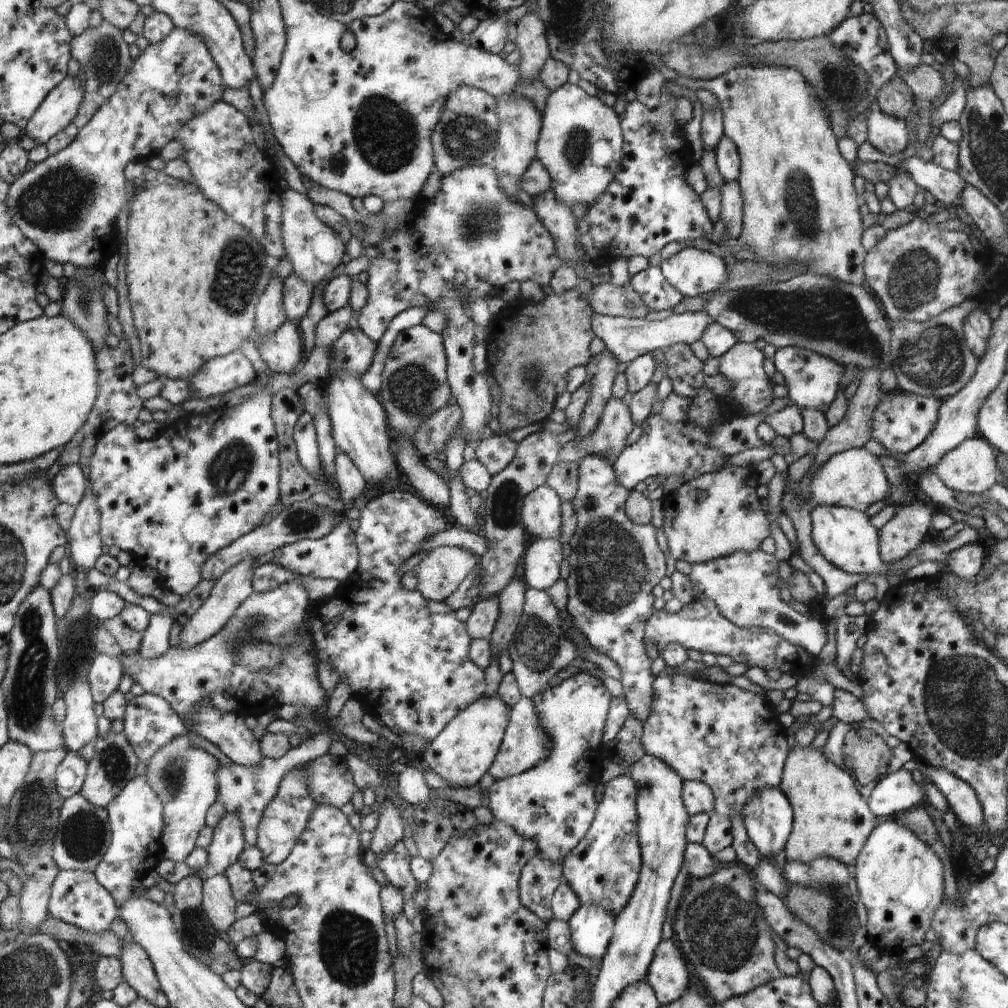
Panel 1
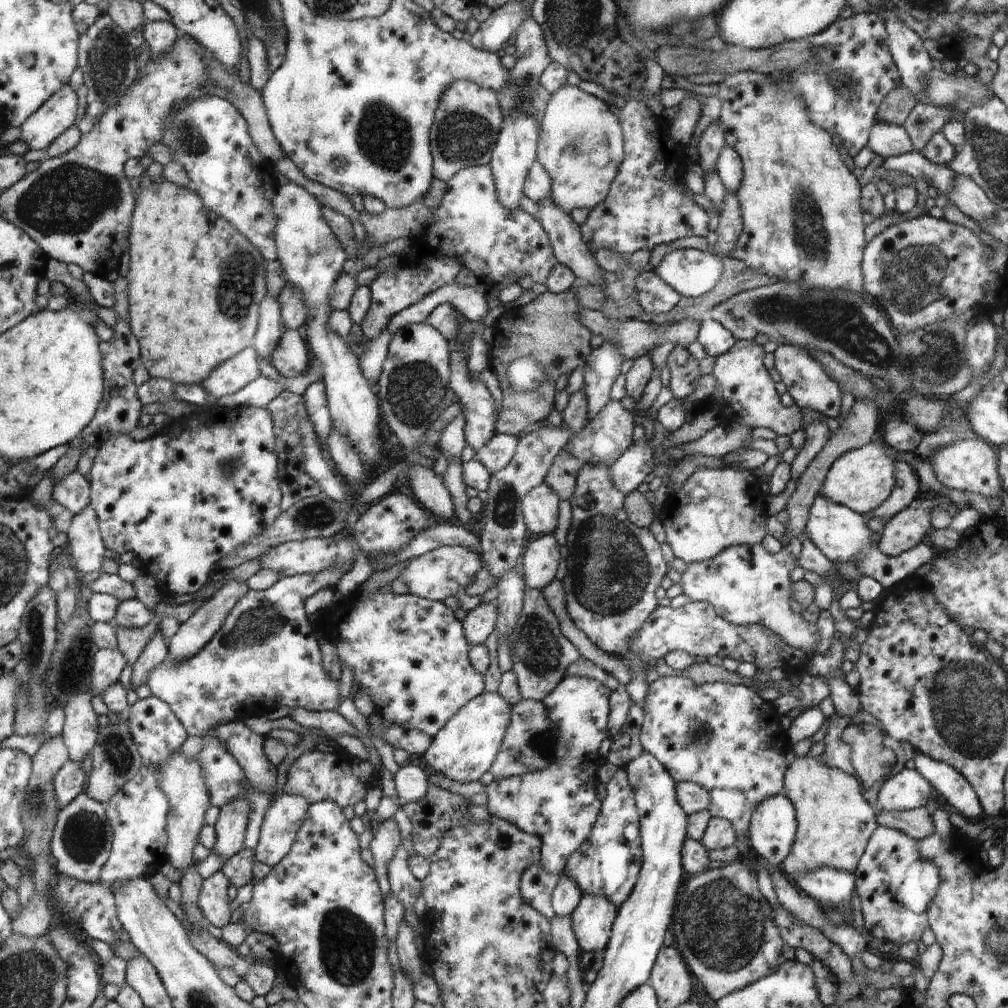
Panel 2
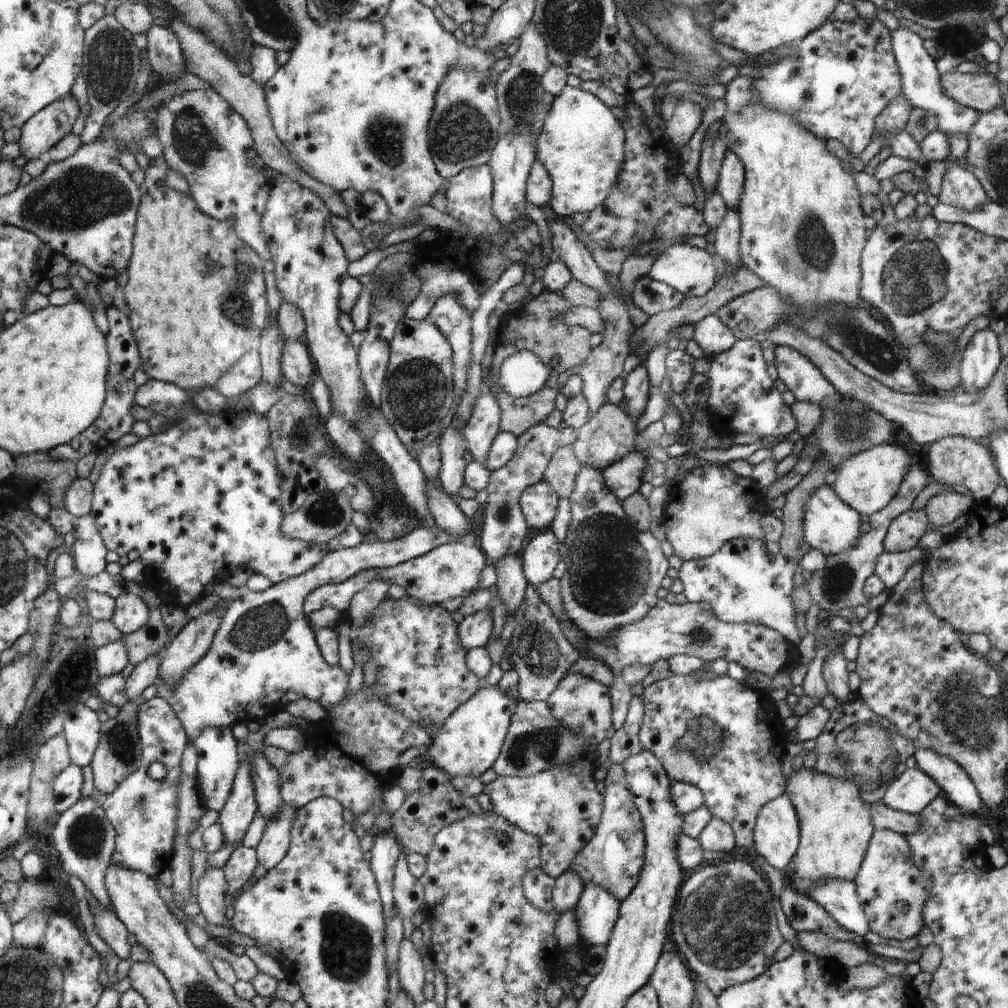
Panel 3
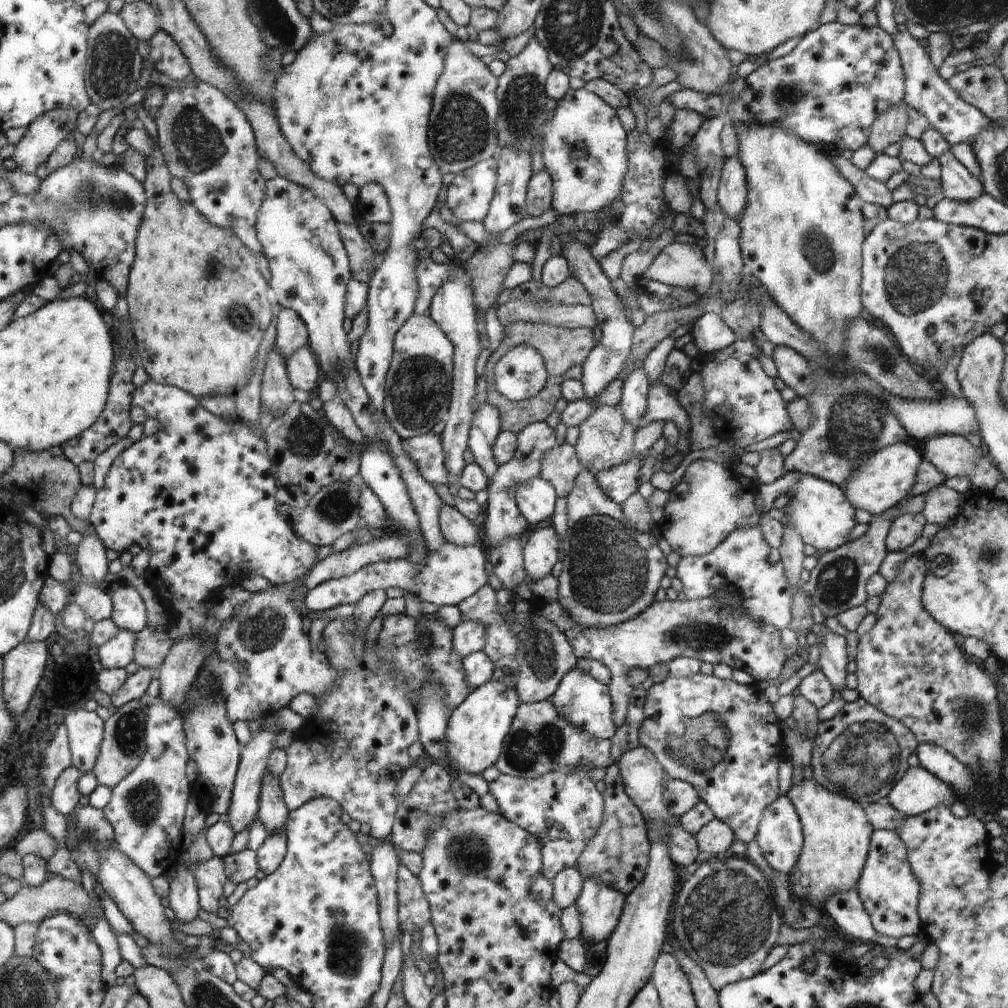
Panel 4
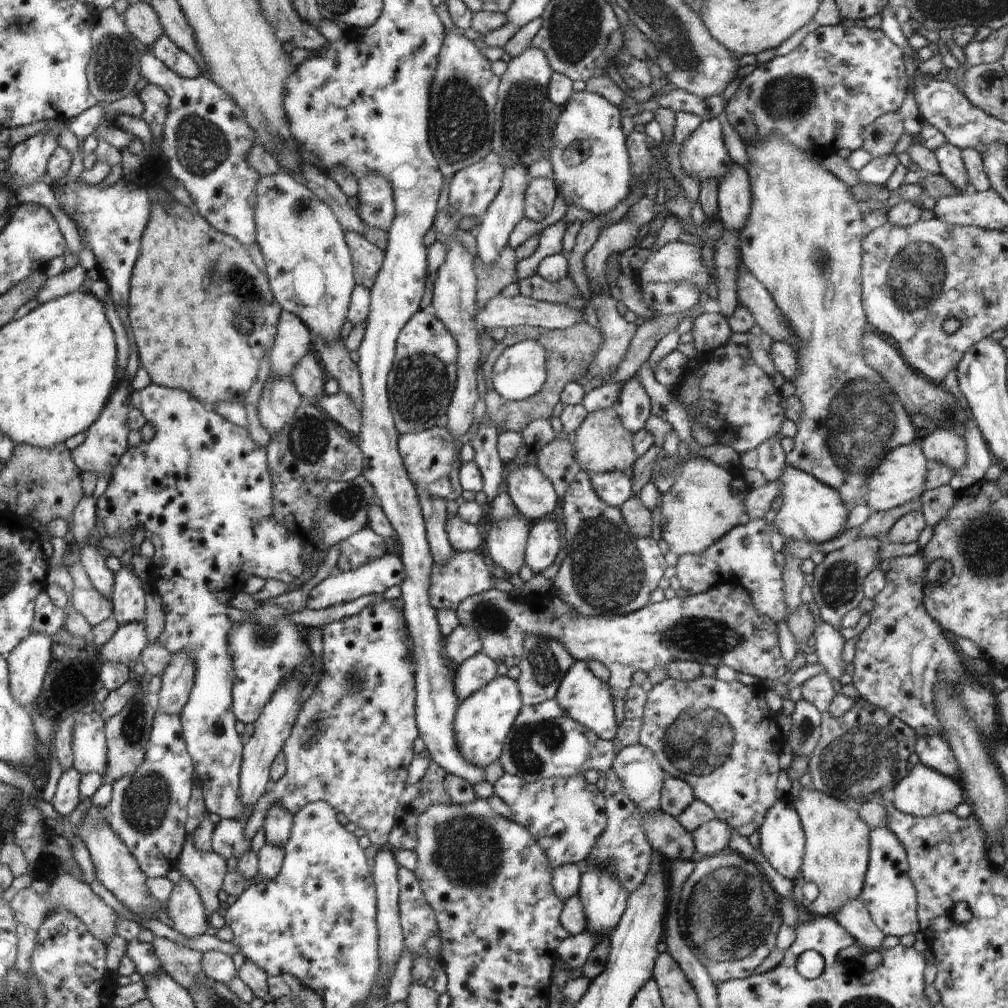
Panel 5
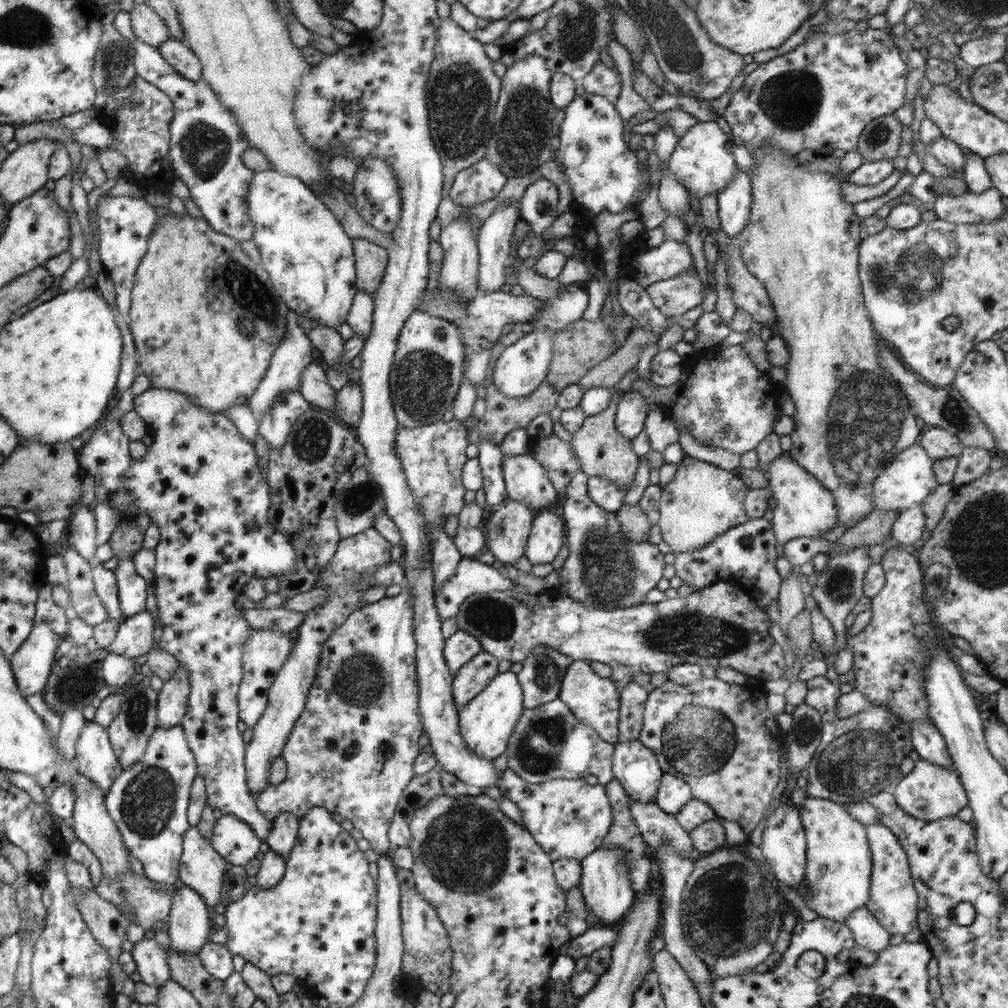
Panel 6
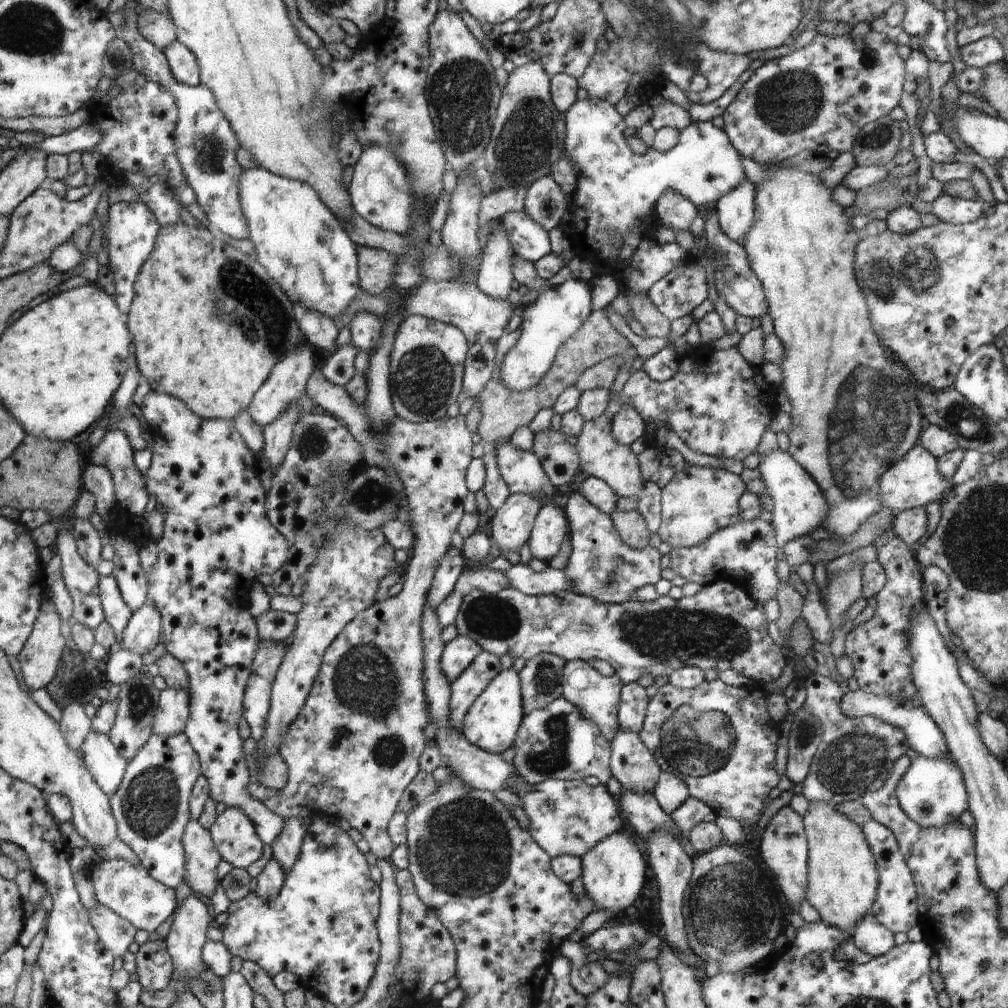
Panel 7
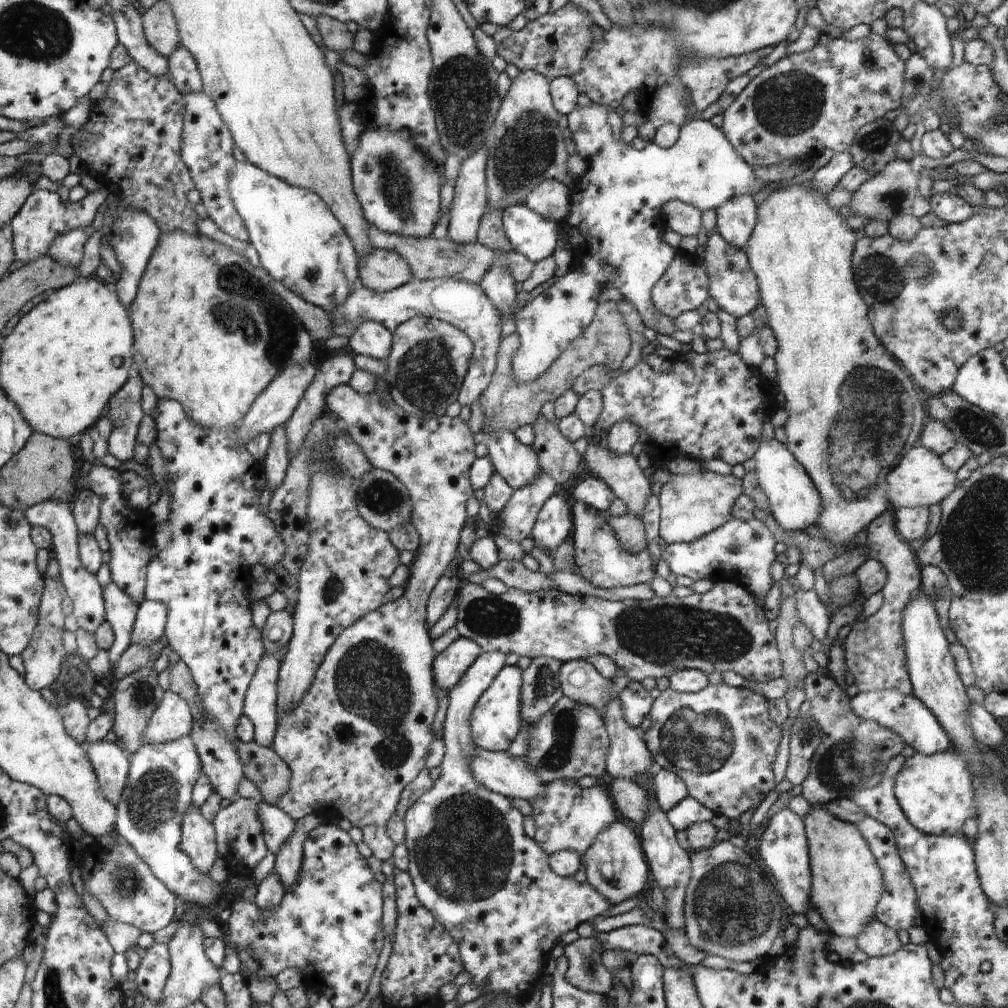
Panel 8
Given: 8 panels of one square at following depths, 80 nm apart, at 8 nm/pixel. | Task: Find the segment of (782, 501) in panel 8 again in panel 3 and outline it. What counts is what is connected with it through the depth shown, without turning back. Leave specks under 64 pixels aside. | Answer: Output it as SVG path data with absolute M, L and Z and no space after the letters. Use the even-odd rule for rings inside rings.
M826 484L812 493L806 508L803 540L810 544L813 549L819 550L827 557L850 551L851 548L859 544L860 525L862 524L860 514L851 505L840 500L830 484Z

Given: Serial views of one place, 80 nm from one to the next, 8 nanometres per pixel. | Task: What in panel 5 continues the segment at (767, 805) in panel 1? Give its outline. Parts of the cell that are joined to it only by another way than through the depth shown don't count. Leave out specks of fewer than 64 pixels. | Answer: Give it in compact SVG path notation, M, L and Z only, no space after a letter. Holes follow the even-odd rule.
M790 797L780 800L779 803L770 808L759 828L759 835L759 850L774 867L774 870L786 878L798 880L803 866L803 858L806 854L806 831L803 828L802 818Z

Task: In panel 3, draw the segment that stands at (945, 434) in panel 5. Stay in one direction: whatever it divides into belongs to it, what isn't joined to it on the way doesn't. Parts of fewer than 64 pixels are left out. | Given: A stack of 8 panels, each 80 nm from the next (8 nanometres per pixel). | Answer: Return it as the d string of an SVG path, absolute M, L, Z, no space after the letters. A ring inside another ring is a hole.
M947 436L938 442L932 443L928 450L929 474L931 480L940 484L954 486L963 484L973 494L974 499L989 499L996 486L1000 484L999 472L994 466L995 458L992 458L990 450L984 448L980 442L963 436Z

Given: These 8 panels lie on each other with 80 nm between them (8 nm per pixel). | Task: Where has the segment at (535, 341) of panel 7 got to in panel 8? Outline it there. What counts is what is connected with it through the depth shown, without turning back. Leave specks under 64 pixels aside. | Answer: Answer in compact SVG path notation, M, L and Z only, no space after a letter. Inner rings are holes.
M592 103L589 106L577 105L565 118L566 128L572 132L577 153L588 162L588 172L580 178L580 190L572 195L570 213L563 221L548 220L525 205L514 205L502 212L504 231L512 242L512 249L536 264L552 257L558 244L558 223L564 226L568 242L574 250L574 268L556 280L553 287L547 288L536 298L527 302L524 308L514 313L511 328L518 334L520 348L513 361L516 382L534 382L552 367L557 359L591 326L599 308L598 296L606 288L616 288L625 300L632 303L642 317L644 325L658 334L672 336L676 332L674 319L658 312L652 302L651 291L658 278L675 260L677 250L662 241L662 231L666 228L665 212L662 206L670 200L680 200L698 208L718 211L735 196L755 195L766 184L758 179L746 161L736 153L730 139L722 129L716 128L708 120L692 119L680 127L678 142L671 148L660 148L653 141L645 148L632 148L621 138L622 118L610 108Z

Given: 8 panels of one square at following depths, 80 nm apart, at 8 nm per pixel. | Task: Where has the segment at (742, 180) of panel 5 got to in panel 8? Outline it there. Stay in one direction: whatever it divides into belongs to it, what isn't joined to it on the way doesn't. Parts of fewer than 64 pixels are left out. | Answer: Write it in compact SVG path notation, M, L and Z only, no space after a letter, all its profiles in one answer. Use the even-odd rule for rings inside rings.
M753 194L735 196L716 211L717 232L734 248L745 250L757 222Z

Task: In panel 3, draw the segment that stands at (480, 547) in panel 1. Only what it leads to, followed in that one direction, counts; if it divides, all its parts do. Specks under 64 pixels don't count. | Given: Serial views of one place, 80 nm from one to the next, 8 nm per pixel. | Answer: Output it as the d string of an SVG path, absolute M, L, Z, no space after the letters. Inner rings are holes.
M438 525L430 527L414 527L406 536L393 541L370 541L360 544L357 548L340 546L338 550L329 552L328 556L316 567L312 567L303 575L292 577L274 583L270 588L260 592L249 591L247 595L231 601L223 616L220 628L213 636L208 652L203 654L175 683L169 685L158 678L155 682L156 697L163 697L171 704L175 715L183 723L190 739L195 739L209 726L232 727L236 723L248 723L250 720L263 722L265 718L272 717L277 712L285 710L286 706L294 700L308 698L328 712L336 707L347 692L348 675L340 665L328 666L320 654L316 638L306 622L302 604L306 596L318 588L329 584L340 584L351 579L354 575L369 569L387 569L400 563L428 554L432 549L446 543L458 541L472 541L472 537L464 538L451 535L443 531Z

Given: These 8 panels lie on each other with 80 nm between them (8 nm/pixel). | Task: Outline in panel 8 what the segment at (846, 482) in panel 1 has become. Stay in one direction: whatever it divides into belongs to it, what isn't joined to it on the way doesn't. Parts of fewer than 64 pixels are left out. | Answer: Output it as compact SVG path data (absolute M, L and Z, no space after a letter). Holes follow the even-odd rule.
M915 444L902 462L887 475L887 500L896 512L907 507L926 507L943 503L958 486L959 478L944 464L943 458L931 449Z

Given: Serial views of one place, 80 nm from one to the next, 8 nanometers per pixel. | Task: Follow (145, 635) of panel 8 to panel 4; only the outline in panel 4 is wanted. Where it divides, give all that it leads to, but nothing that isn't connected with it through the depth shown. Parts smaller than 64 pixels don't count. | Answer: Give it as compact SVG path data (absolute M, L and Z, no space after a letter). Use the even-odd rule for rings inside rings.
M121 629L121 633L99 649L106 669L124 669L135 662L138 633Z

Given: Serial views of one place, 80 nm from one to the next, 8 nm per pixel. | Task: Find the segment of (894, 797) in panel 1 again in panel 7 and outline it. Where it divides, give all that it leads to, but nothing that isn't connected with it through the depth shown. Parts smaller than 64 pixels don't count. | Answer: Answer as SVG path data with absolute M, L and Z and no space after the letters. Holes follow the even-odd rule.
M949 754L944 758L916 756L895 789L900 809L922 828L942 828L946 824L959 822L960 816L969 810L967 784L959 765Z

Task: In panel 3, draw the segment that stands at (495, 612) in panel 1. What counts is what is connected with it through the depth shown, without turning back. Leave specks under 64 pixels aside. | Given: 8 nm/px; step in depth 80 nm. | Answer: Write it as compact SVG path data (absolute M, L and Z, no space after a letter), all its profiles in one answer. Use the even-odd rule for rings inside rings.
M492 610L478 611L474 615L464 617L460 622L459 632L461 643L465 649L486 647L492 634Z

